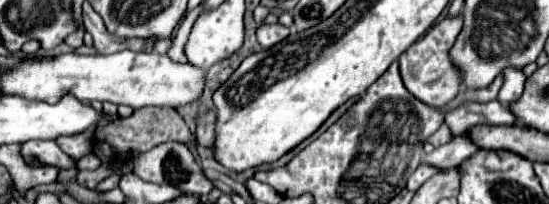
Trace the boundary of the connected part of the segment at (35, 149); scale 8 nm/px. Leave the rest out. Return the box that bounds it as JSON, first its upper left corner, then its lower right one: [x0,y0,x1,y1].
[22,141,74,169]

